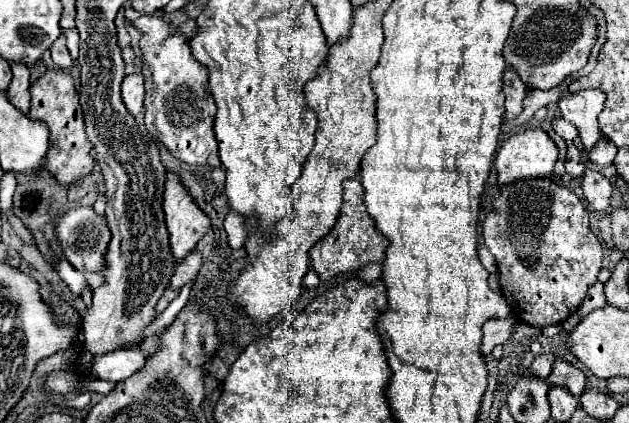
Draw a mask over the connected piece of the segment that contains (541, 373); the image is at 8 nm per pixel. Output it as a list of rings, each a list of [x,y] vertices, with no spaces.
[[[545,353],[545,355],[537,355],[535,361],[531,363],[531,371],[535,377],[539,379],[547,379],[547,375],[551,373],[551,367],[553,367],[553,361],[555,357],[551,353]]]

